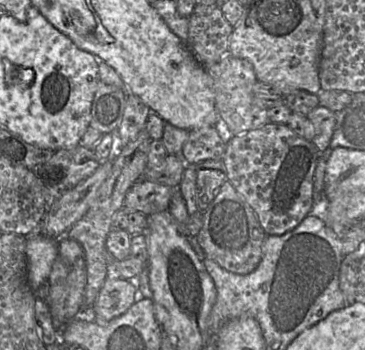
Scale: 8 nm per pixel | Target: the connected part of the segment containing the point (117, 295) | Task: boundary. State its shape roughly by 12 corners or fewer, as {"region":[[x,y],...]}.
{"region":[[108,276],[91,307],[108,323],[142,298],[129,280]]}

